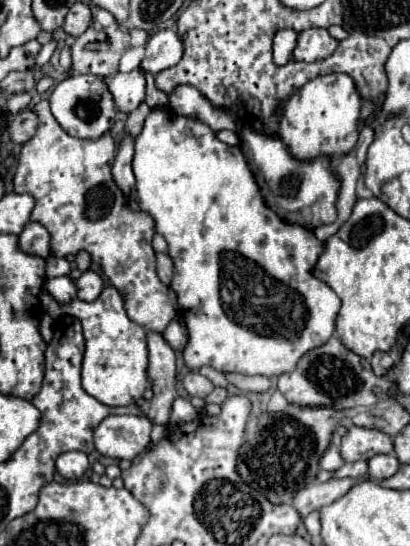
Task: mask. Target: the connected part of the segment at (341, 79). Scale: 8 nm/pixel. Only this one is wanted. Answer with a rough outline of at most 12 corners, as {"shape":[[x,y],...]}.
{"shape":[[347,74],[309,80],[285,104],[279,138],[297,160],[341,156],[359,136]]}

